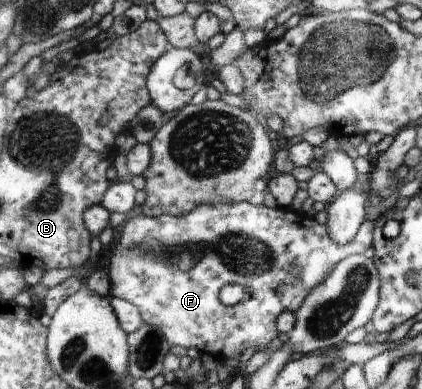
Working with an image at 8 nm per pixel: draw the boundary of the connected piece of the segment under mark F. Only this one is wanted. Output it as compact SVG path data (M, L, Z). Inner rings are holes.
M245 201L237 204L202 204L198 205L198 208L193 212L186 214L185 217L173 217L171 215L151 217L143 213L136 216L132 215L129 216L127 223L123 226L119 242L117 242L112 252L109 275L113 288L111 289L110 296L126 300L133 304L133 306L136 306L142 322L160 328L170 346L185 346L188 349L193 346L193 348L197 348L201 352L201 355L212 354L220 362L228 359L239 360L243 350L249 348L249 346L264 346L264 348L275 346L275 336L277 336L275 318L281 316L283 312L299 310L305 296L331 274L333 268L337 266L337 262L341 262L343 258L347 258L347 256L351 256L352 254L363 254L365 250L373 246L374 223L374 221L366 218L363 224L361 224L359 232L355 234L355 238L343 245L342 243L335 242L330 237L329 227L326 224L319 224L315 221L314 217L304 213L302 210L296 211L279 206L275 209L267 208L263 203L247 204L247 201ZM226 284L241 286L245 292L244 300L241 300L235 306L223 305L219 301L219 291Z

